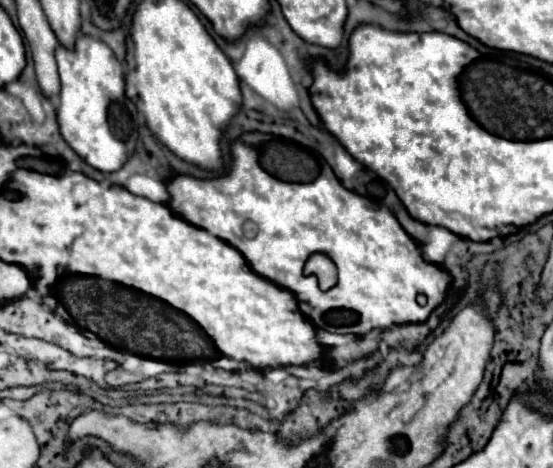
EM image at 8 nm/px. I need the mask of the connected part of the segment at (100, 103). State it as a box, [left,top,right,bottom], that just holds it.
[56,34,138,172]

